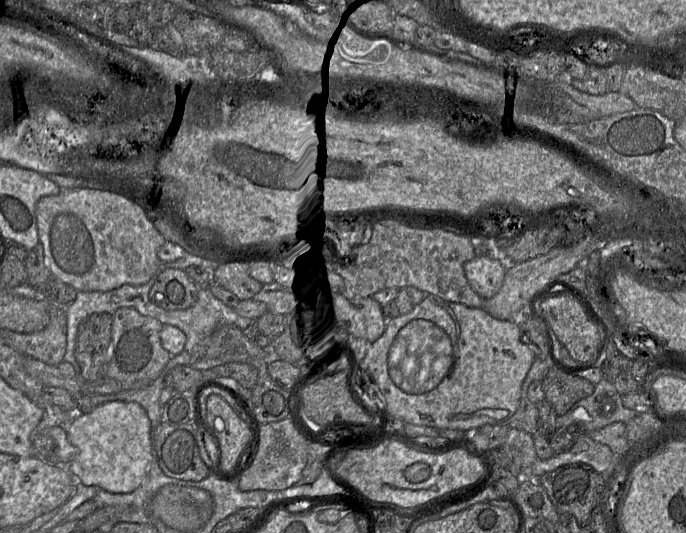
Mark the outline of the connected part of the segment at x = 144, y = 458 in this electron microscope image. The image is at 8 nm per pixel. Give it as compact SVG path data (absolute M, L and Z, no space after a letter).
M111 401L89 413L77 412L66 424L68 439L76 448L70 470L86 486L97 486L111 493L131 493L144 481L152 461L152 425L146 411L136 402Z

